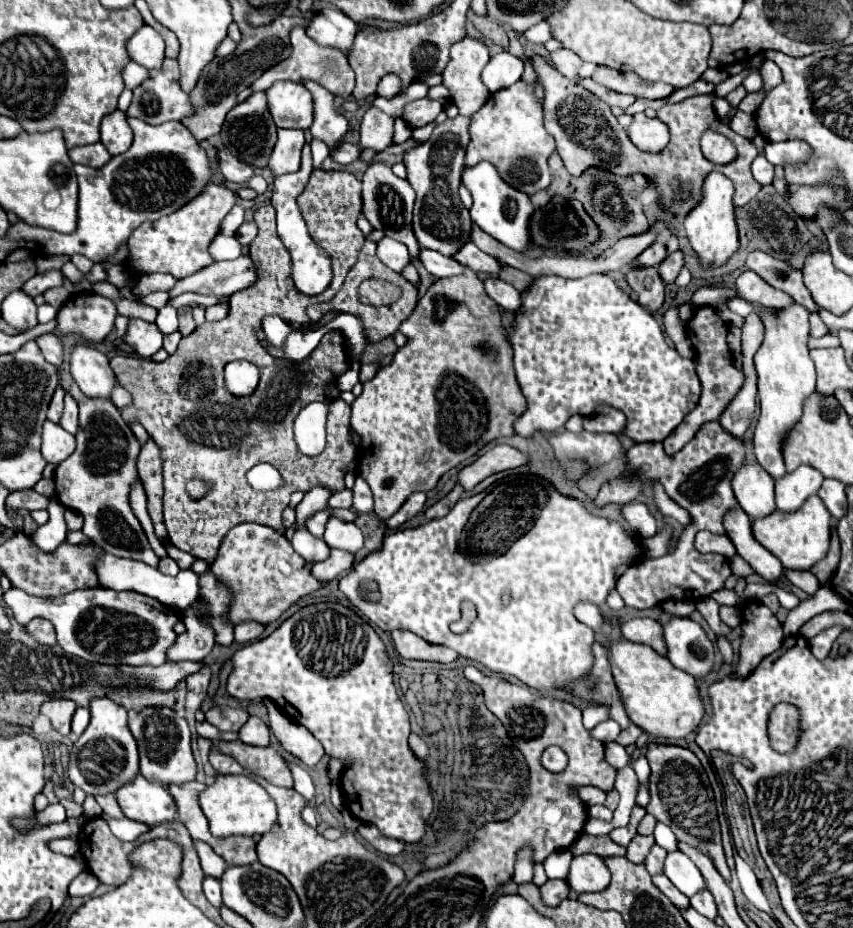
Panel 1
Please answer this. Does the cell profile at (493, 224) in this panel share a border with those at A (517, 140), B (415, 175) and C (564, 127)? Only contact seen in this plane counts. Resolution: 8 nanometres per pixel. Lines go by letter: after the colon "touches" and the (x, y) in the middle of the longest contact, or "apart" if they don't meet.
A: touches (500, 175)
B: touches (460, 174)
C: apart

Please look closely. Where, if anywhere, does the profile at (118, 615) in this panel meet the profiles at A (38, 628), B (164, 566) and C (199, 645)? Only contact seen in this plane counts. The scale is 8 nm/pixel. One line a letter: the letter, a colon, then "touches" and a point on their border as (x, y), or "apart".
A: touches (50, 623)
B: apart
C: touches (171, 646)

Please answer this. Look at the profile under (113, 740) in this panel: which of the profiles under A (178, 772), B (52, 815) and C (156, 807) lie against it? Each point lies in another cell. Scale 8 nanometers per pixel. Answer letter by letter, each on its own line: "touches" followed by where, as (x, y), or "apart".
A: touches (136, 742)
B: apart
C: touches (126, 783)

